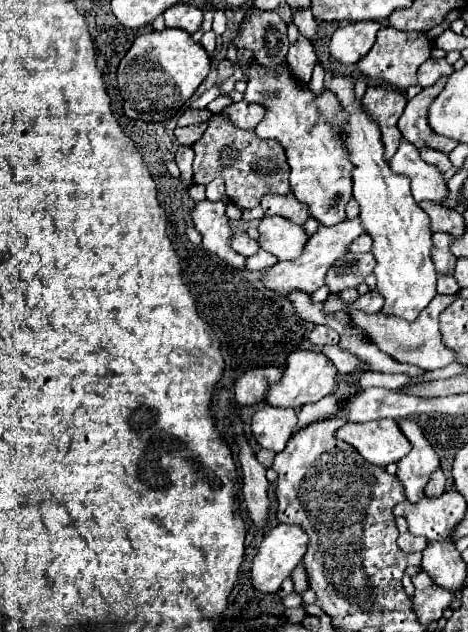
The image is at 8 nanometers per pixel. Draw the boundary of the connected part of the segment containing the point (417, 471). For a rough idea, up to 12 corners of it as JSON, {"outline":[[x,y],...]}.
{"outline":[[417,422],[397,424],[413,446],[397,462],[405,498],[417,502],[439,456]]}

